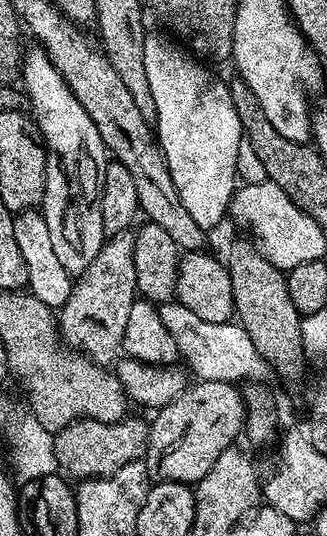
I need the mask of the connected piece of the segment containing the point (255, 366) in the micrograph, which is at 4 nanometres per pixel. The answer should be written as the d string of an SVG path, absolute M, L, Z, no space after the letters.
M175 301L159 304L159 308L166 329L170 329L170 335L174 337L174 345L179 358L185 359L183 362L197 380L226 381L237 384L249 377L260 381L265 378L264 374L269 374L270 364L255 348L249 333L240 323L236 321L226 323L202 321L202 317L198 317L198 313L190 313L190 309L186 309L186 305Z

